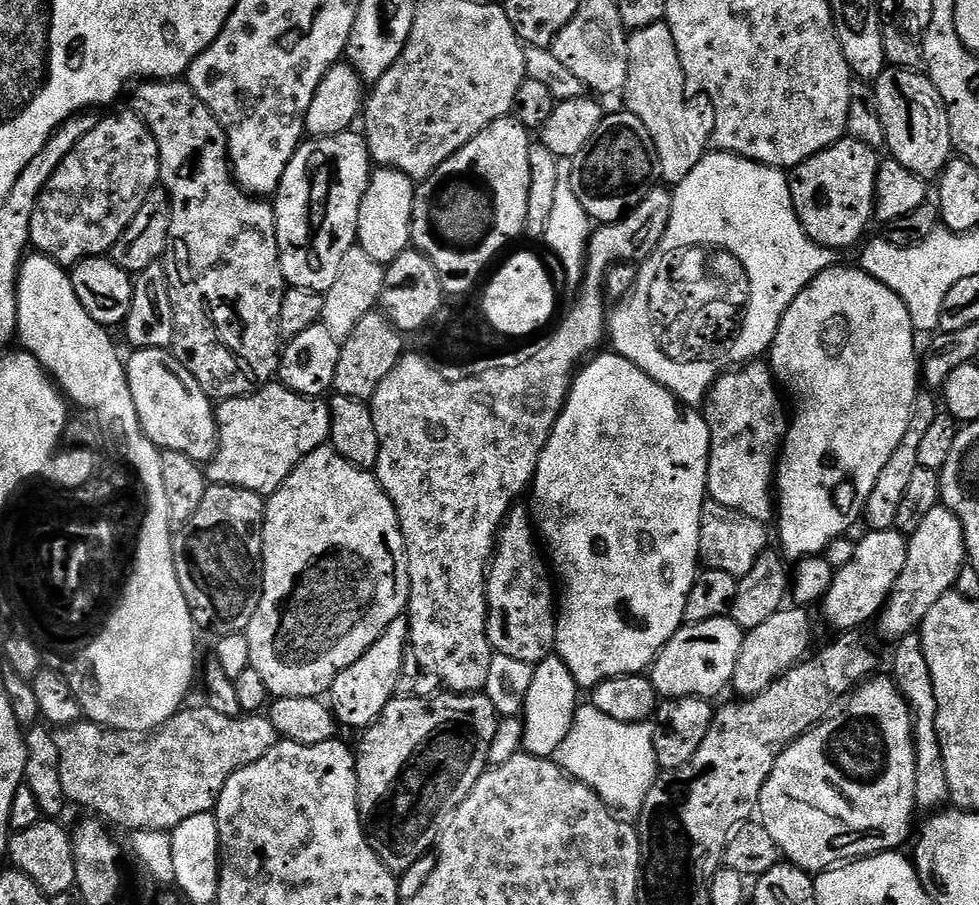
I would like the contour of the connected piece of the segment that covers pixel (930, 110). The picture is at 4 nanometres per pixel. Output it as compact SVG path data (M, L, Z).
M887 67L874 82L878 98L878 114L882 114L884 142L891 159L902 162L906 170L925 178L939 177L953 159L952 135L948 112L938 90L927 75L908 68Z

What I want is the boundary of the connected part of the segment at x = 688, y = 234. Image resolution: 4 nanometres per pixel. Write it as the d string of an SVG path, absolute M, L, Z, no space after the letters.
M715 150L709 151L703 158L698 162L698 166L694 166L694 170L690 170L690 174L686 174L686 178L681 184L675 185L674 191L672 192L672 213L670 214L670 222L668 223L670 234L665 234L665 238L670 238L668 242L672 242L674 248L670 248L670 256L672 256L672 270L674 270L674 300L672 302L678 302L678 310L666 318L666 320L658 320L658 326L656 326L656 342L666 342L668 340L668 334L676 334L676 332L682 332L682 328L690 328L688 322L690 318L696 320L698 316L724 316L726 322L718 322L716 320L716 328L718 328L718 336L716 336L716 344L720 342L728 342L732 344L732 360L722 360L720 354L712 356L712 358L694 358L694 360L686 360L686 368L680 366L680 364L674 364L670 362L668 358L664 358L658 350L658 346L632 346L632 320L634 316L628 312L628 310L618 310L613 307L610 312L610 319L608 321L608 332L610 333L610 344L614 349L616 355L626 358L630 362L634 362L634 366L638 366L646 373L650 378L654 378L654 382L658 382L668 392L672 393L681 404L685 406L700 406L707 401L708 391L711 390L713 384L719 376L724 375L725 372L735 369L737 366L743 366L749 362L755 361L757 358L769 351L772 347L772 339L774 334L778 330L778 326L782 322L782 318L786 314L786 310L790 306L790 302L794 302L794 298L798 298L798 294L802 294L802 290L806 287L814 277L818 274L822 274L831 267L834 263L834 256L836 256L833 249L822 247L818 242L814 242L806 234L806 230L802 226L802 222L798 218L796 213L796 207L792 201L792 185L789 177L785 175L779 168L770 168L767 164L759 164L753 160L747 160L745 156L735 156L729 152L718 152Z

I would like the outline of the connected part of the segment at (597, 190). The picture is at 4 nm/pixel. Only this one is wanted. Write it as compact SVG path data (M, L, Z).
M630 111L605 115L594 138L571 161L570 175L572 189L578 202L582 202L585 217L592 219L593 216L601 225L614 224L637 208L654 187L652 179L658 176L654 138L650 138L650 130Z

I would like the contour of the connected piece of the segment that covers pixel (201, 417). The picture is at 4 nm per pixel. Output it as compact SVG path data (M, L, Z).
M138 348L131 354L133 356L126 360L126 375L141 429L159 449L177 451L201 466L207 465L214 458L218 439L213 401L208 399L202 386L194 382L194 374L190 374L171 351Z

